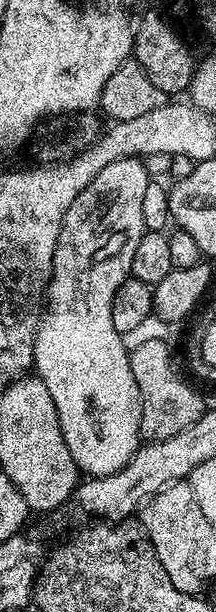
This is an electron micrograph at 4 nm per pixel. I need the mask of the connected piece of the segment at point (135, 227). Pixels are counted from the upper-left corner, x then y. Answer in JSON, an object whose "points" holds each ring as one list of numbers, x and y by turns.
{"points":[[140,158,114,160,114,164,106,164,106,168,102,168,102,172,98,172,98,176,94,176,88,187,76,197,74,204,66,208,66,216,58,232,58,244,54,248,46,305,40,316,40,327,36,329,32,353,35,377,43,380,54,399,62,436,66,440,66,448,70,448,70,456,74,456,77,471,94,478,118,472,142,445,142,404,138,384,130,368,129,347,124,347,125,339,114,332,110,304,114,304,118,284,126,281,132,273,134,252,145,231,142,196,149,181,147,168]]}

